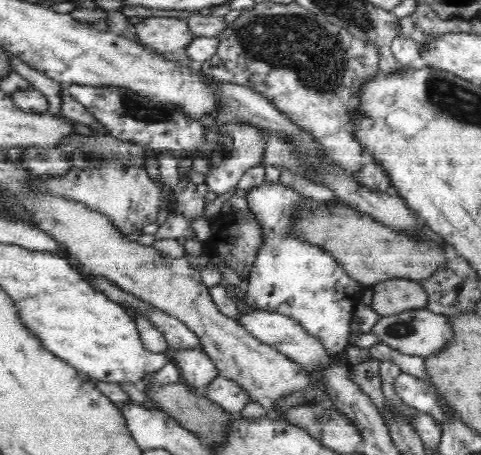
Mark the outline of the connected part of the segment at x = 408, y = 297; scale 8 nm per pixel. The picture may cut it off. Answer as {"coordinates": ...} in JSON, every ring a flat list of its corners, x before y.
{"coordinates":[[392,278,372,285,371,308,382,316,391,316,426,308,428,296,419,282,406,278]]}

